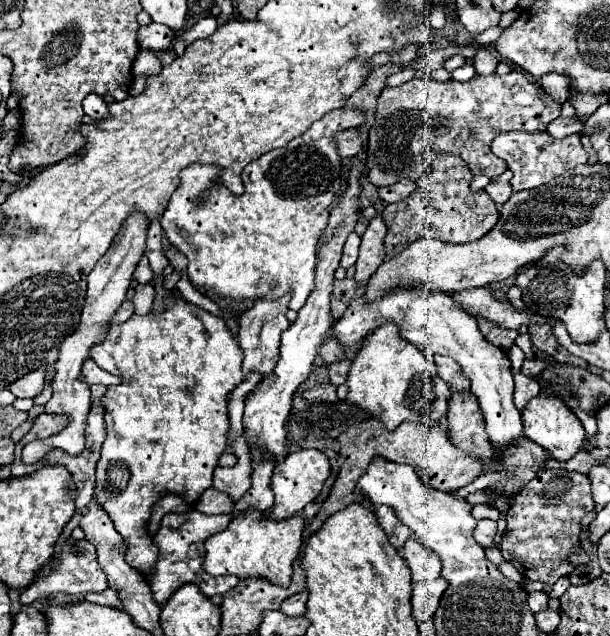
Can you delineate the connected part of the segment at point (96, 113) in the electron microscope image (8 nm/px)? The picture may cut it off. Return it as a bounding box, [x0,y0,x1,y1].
[84,95,108,117]

